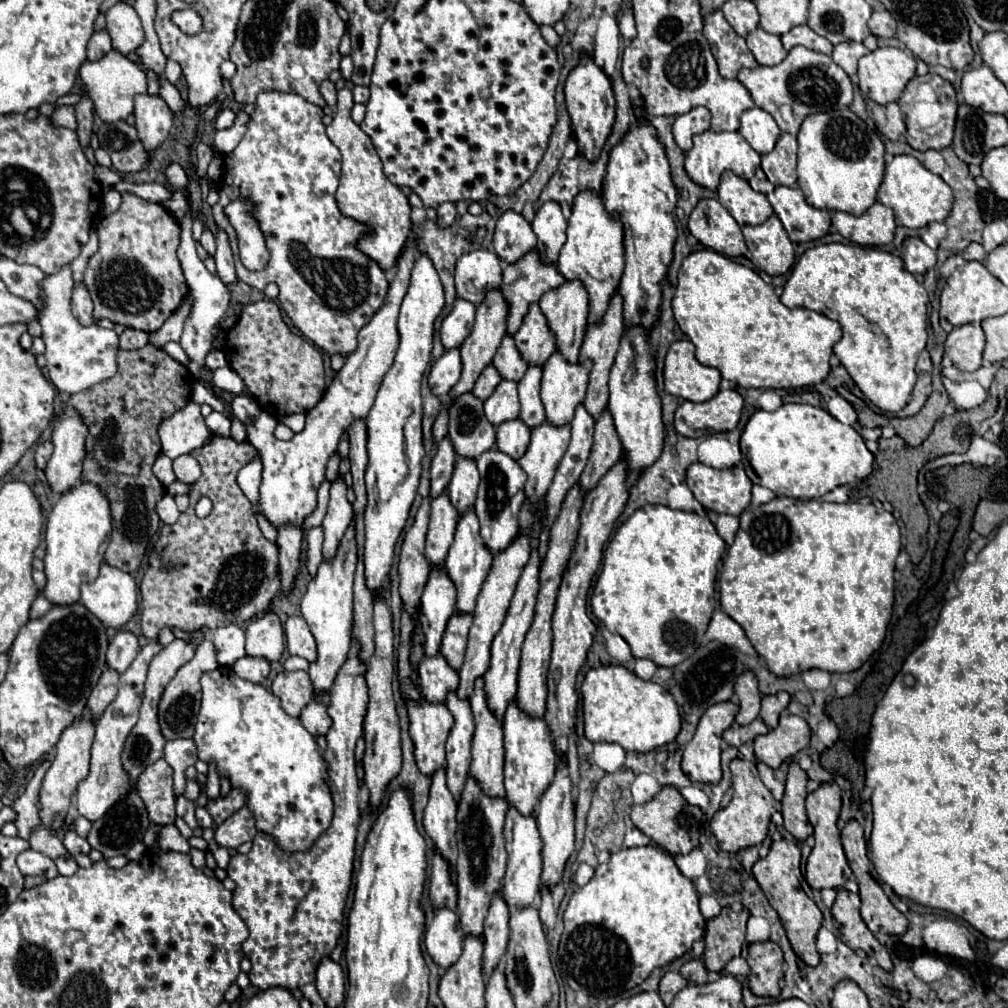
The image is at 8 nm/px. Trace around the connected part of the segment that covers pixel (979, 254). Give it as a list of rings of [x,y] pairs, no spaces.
[[[971,242],[971,244],[961,252],[961,256],[963,256],[965,260],[977,260],[977,262],[981,262],[981,260],[987,256],[987,252],[983,250],[983,246],[981,246],[981,244]]]

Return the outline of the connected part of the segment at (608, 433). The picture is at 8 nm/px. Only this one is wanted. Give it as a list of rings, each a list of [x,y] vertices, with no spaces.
[[[605,410],[595,424],[591,456],[577,482],[581,486],[581,492],[587,494],[589,490],[593,490],[597,482],[621,460],[621,456],[623,456],[623,448],[613,428],[613,418],[609,416],[609,410]]]

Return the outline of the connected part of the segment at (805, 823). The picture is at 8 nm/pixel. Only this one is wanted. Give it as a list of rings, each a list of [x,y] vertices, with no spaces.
[[[797,762],[789,764],[785,796],[781,800],[781,814],[785,820],[785,830],[797,840],[805,840],[813,834],[813,826],[805,814],[805,798],[807,798],[807,774],[799,768]]]

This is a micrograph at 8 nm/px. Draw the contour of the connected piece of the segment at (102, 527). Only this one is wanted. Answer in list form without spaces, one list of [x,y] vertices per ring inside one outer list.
[[[79,484],[73,490],[61,494],[57,504],[53,506],[47,518],[45,544],[47,554],[45,576],[47,584],[43,588],[43,596],[53,606],[71,606],[79,602],[79,588],[85,582],[93,582],[103,564],[103,554],[107,550],[111,536],[111,516],[109,502],[101,496],[101,490],[93,484]]]

